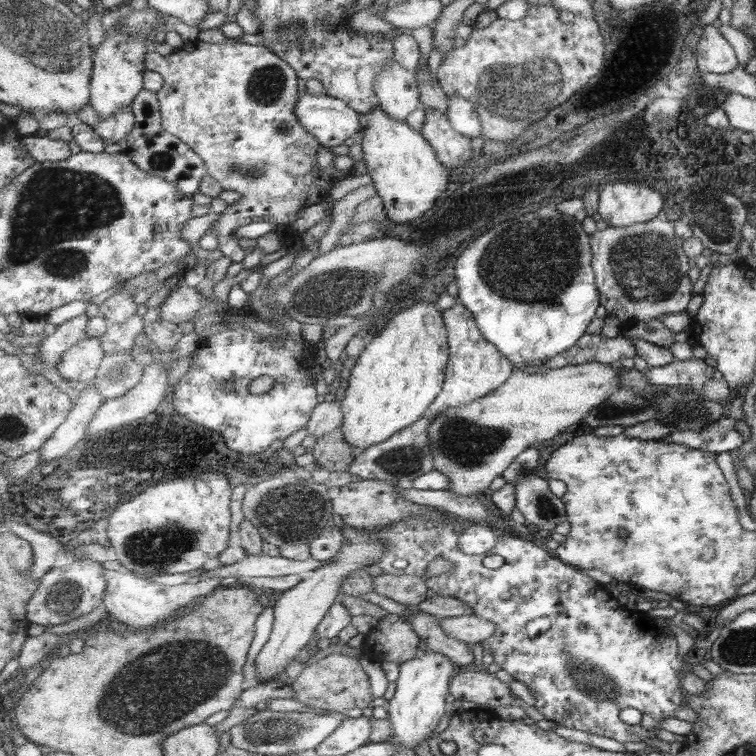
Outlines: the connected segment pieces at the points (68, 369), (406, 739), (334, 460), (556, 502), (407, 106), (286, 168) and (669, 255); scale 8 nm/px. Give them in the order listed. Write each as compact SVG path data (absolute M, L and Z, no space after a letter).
M87 337L67 350L57 367L61 376L85 384L95 381L99 366L105 358L99 337Z
M427 649L423 655L400 665L396 680L396 692L388 702L387 717L393 722L394 736L391 742L398 747L413 747L420 745L429 734L436 730L444 720L447 710L447 696L450 694L451 678L459 670L445 653L441 654Z
M339 428L321 438L313 444L313 456L316 464L323 469L332 471L347 471L357 455L355 447L345 439L343 429Z
M533 446L513 461L513 464L504 472L503 478L507 483L515 483L516 506L524 515L526 522L539 526L541 530L559 531L568 526L568 512L562 498L555 496L550 490L550 480L535 473L535 467L540 467L541 452Z
M391 60L377 77L376 84L380 107L397 121L406 121L411 112L419 110L421 92L415 71Z
M235 38L221 44L200 39L187 41L170 55L161 56L151 50L145 54L145 67L149 73L159 74L165 79L163 89L158 92L165 130L177 135L200 154L208 166L208 174L217 178L225 189L235 190L241 195L237 202L228 205L210 229L221 240L221 253L231 256L235 264L242 264L247 256L231 254L229 240L235 240L239 228L253 222L269 221L276 223L277 228L286 228L294 213L327 201L331 188L351 176L350 170L341 172L335 168L336 154L329 150L329 146L323 146L297 118L299 74L281 55L265 45L242 43Z
M654 218L628 228L606 225L591 236L600 302L608 314L621 320L622 331L663 314L683 313L693 298L693 280L689 278L693 261L684 250L683 238L673 230L673 223Z

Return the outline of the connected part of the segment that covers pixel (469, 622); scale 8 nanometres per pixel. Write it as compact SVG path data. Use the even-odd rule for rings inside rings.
M463 615L443 619L441 626L445 633L467 644L484 642L497 632L497 626L493 622L477 615Z

